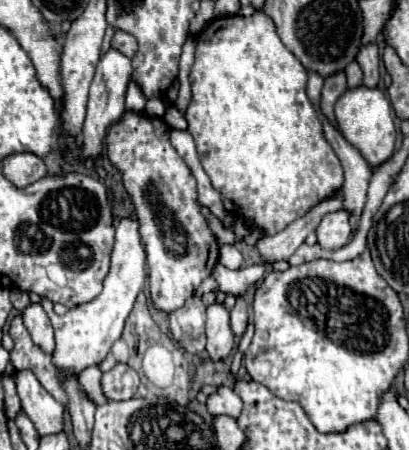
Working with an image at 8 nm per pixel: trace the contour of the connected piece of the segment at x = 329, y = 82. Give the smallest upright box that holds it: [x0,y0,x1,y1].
[320,71,346,125]

